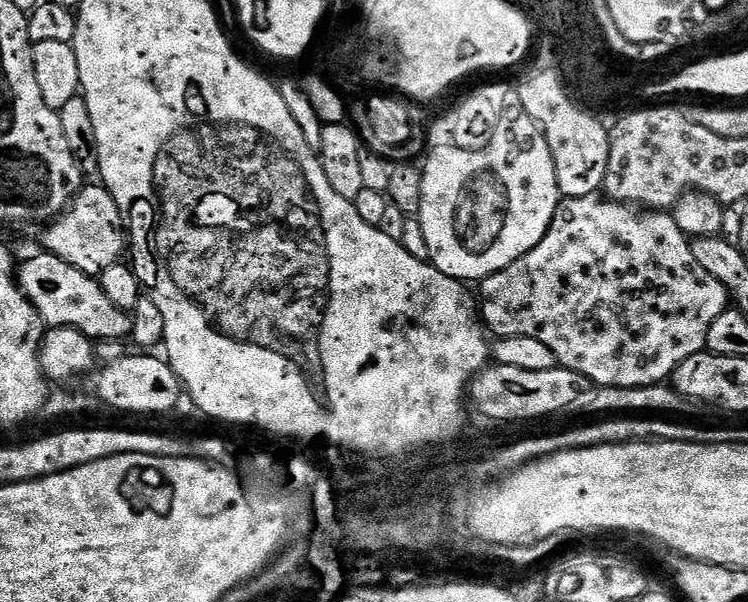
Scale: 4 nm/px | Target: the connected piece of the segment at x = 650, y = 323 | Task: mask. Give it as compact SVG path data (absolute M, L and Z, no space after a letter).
M600 194L573 200L561 199L542 242L538 242L538 246L534 246L534 250L530 250L525 256L518 258L518 262L506 266L506 270L495 272L493 276L487 276L484 280L479 281L478 288L480 288L478 312L487 331L493 337L534 338L538 342L544 343L554 353L559 367L574 370L586 377L593 385L601 388L649 388L652 384L664 384L676 373L678 366L682 366L682 362L686 362L686 358L707 349L710 326L714 326L714 321L730 308L728 288L694 258L689 237L685 236L682 230L678 230L678 222L674 222L672 215L645 214L633 205L618 204L615 200L609 200Z

